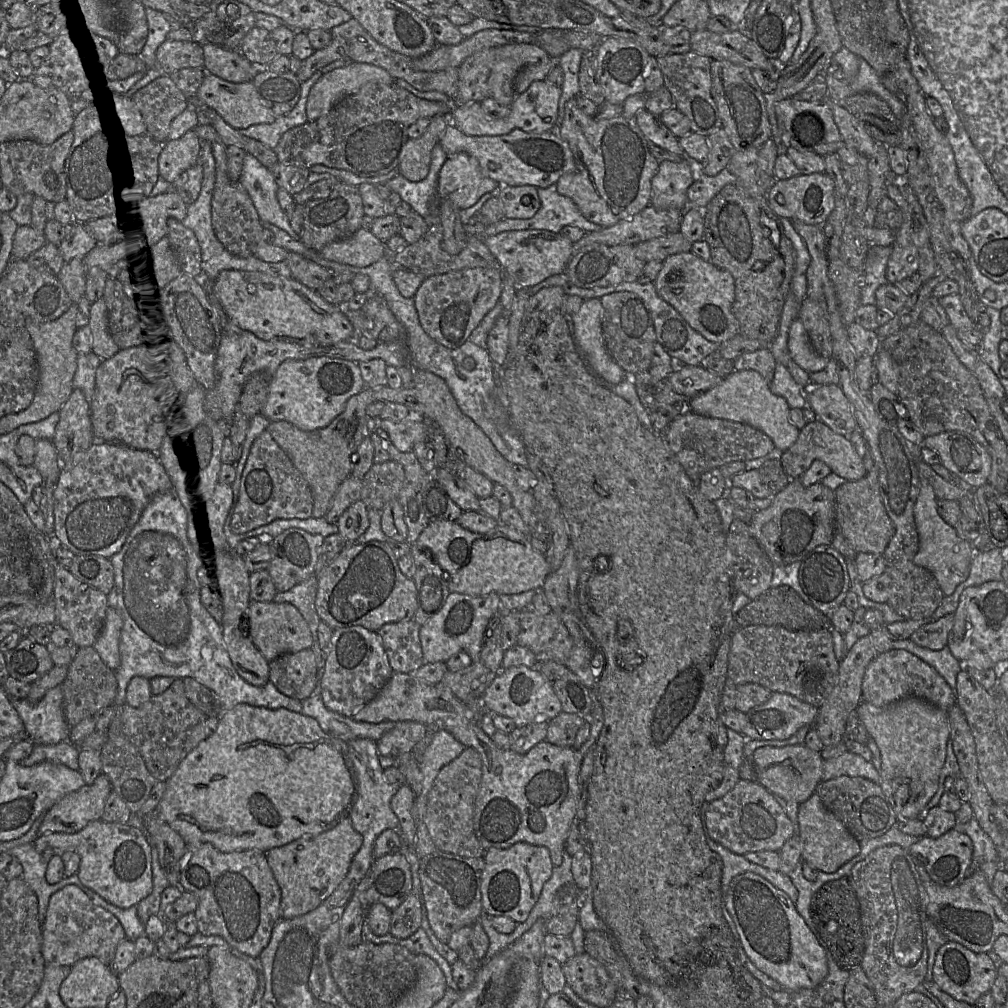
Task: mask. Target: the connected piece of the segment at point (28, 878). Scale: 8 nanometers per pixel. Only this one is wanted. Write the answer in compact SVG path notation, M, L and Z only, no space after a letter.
M26 843L8 851L9 854L16 857L22 867L22 879L32 888L38 899L38 919L43 924L50 897L56 891L67 885L82 885L78 874L63 878L60 882L51 885L46 881L45 874L47 864L40 853L36 851L33 843Z

